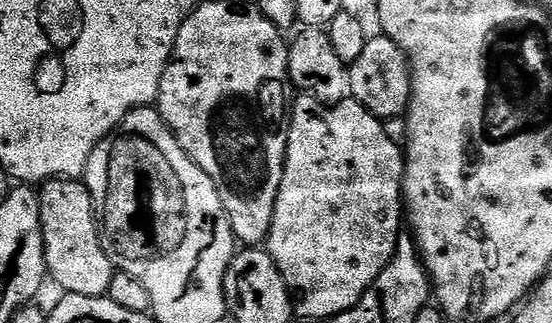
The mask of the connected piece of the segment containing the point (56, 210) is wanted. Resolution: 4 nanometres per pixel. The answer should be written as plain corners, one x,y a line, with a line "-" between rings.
48,179
38,188
38,193
50,282
55,282
60,292
68,295
84,295
94,299
106,296
117,272
99,239
95,203
87,191
86,182
79,179

